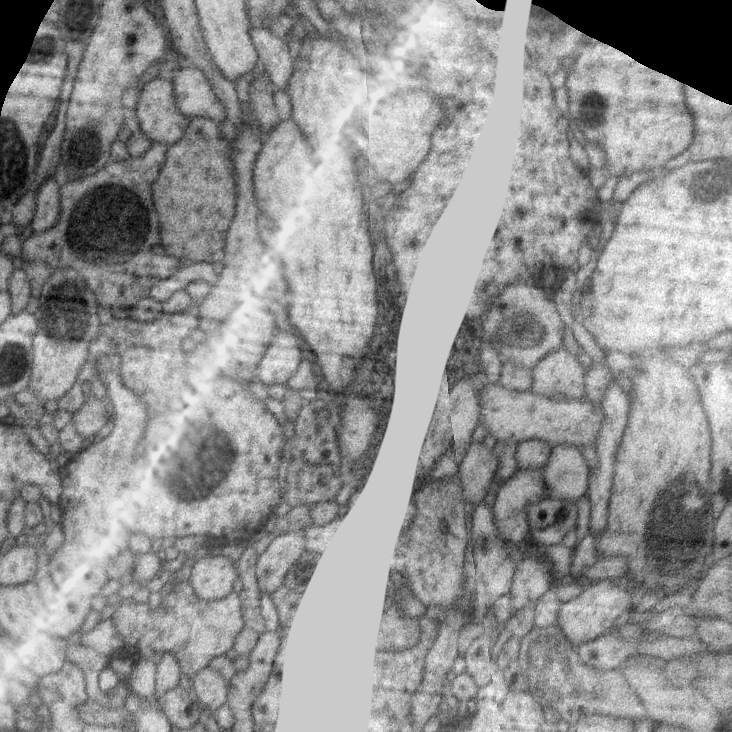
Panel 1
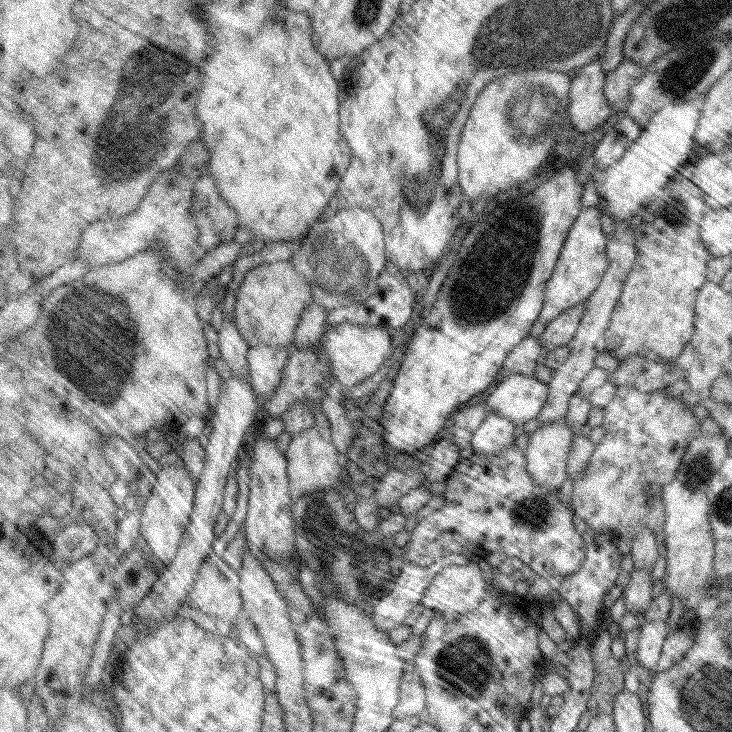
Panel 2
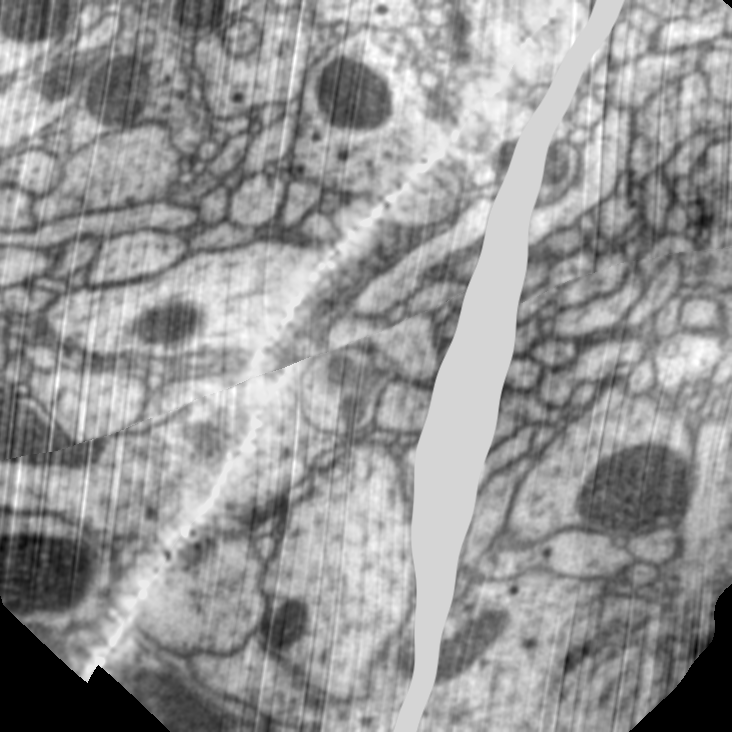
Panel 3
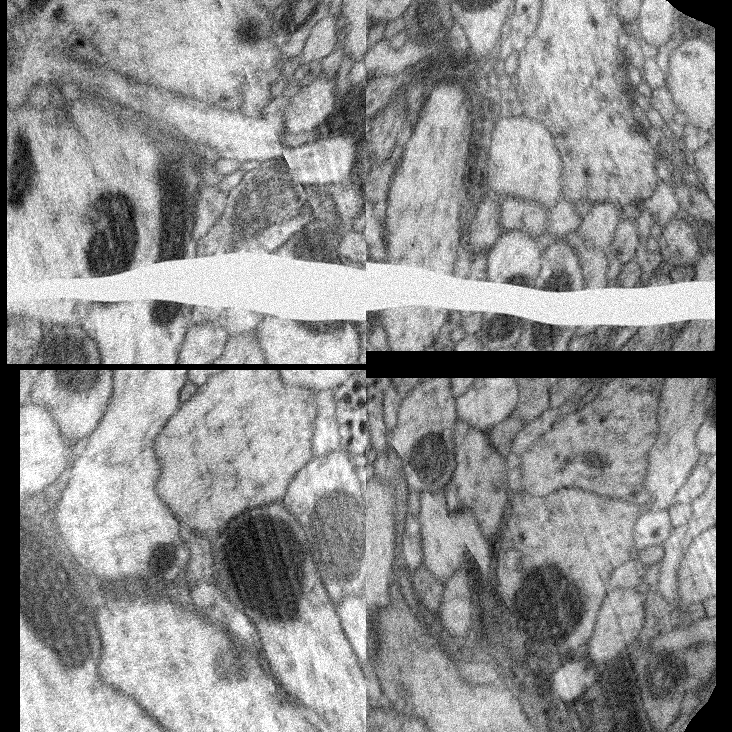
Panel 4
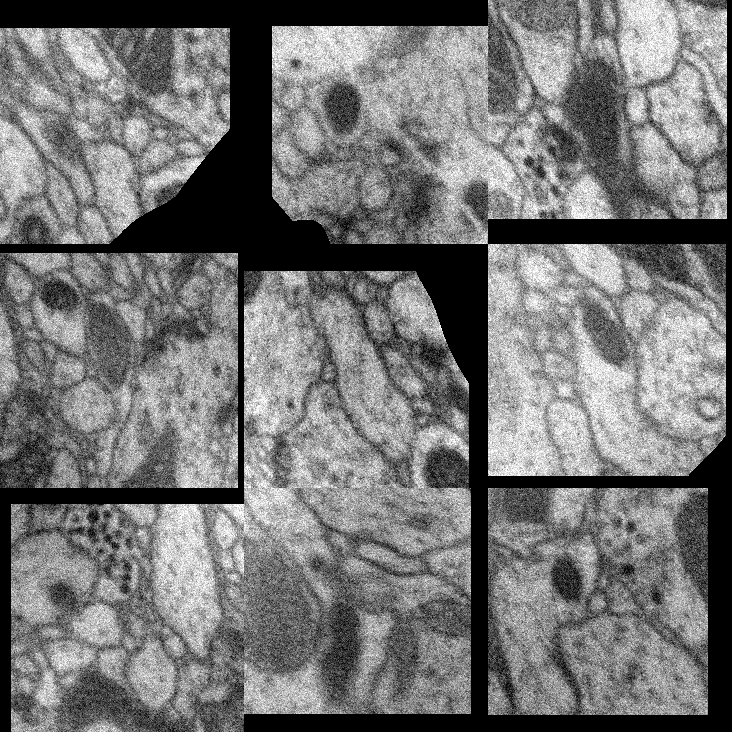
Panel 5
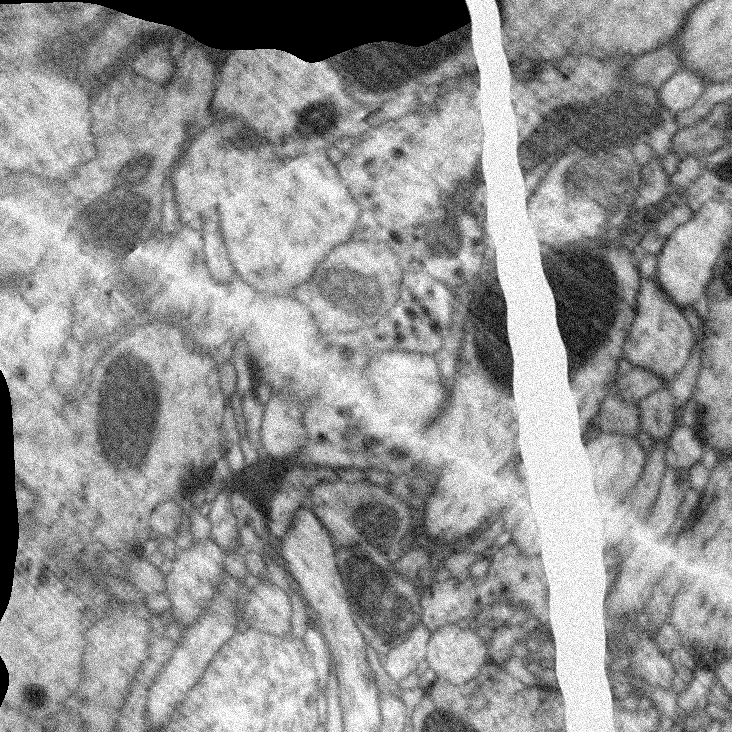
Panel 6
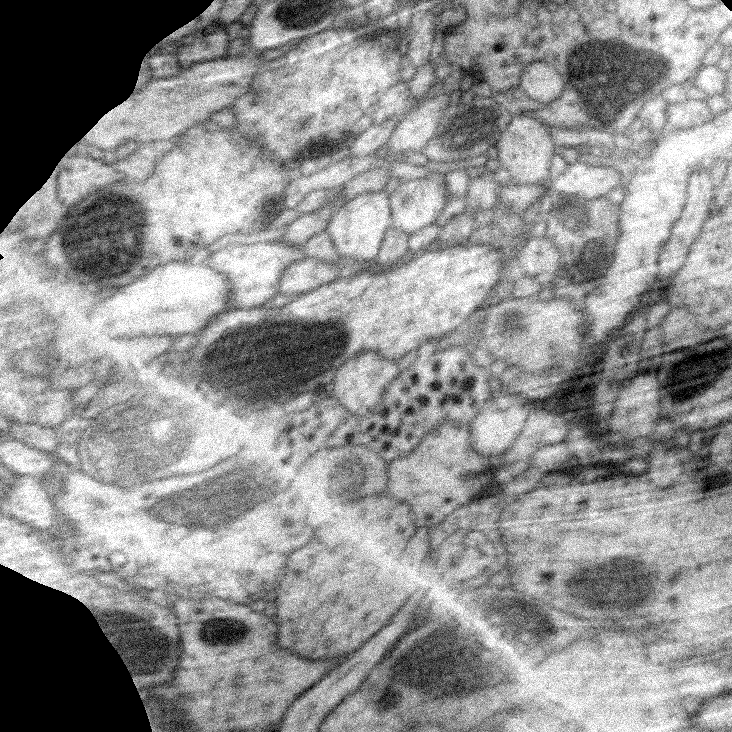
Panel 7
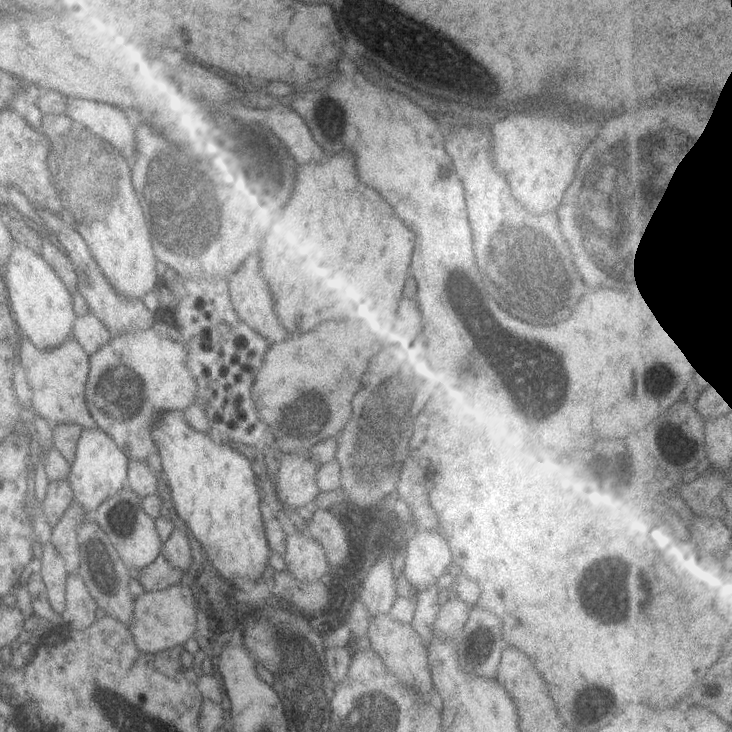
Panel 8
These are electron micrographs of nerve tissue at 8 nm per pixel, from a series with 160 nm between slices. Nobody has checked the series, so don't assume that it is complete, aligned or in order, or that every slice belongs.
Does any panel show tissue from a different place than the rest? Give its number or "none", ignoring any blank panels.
none

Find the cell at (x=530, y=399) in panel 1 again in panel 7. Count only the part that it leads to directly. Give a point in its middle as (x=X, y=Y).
(x=359, y=382)

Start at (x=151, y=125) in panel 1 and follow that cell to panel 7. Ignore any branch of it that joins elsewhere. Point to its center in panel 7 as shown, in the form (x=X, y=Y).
(x=77, y=174)

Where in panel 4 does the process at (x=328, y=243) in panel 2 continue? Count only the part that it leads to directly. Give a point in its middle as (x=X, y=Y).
(x=326, y=439)

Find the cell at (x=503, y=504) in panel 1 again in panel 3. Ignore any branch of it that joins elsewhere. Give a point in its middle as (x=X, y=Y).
(x=598, y=312)

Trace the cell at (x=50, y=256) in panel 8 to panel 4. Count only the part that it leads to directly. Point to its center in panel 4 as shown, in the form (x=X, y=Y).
(x=413, y=548)

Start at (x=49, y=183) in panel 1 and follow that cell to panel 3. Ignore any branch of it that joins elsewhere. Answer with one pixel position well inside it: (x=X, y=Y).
(x=92, y=38)

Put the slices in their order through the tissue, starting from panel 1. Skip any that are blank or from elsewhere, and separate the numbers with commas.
1, 3, 2, 6, 7, 5, 8, 4

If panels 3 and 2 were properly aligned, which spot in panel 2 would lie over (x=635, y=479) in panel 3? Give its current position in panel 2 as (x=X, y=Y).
(x=106, y=332)

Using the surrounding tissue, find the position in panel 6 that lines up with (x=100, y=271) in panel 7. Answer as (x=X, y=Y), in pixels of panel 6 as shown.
(x=731, y=262)

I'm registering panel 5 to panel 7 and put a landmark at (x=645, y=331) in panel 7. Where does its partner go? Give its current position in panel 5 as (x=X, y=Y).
(x=622, y=264)

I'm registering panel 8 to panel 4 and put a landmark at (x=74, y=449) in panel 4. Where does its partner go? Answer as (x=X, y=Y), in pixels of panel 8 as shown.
(x=467, y=207)

